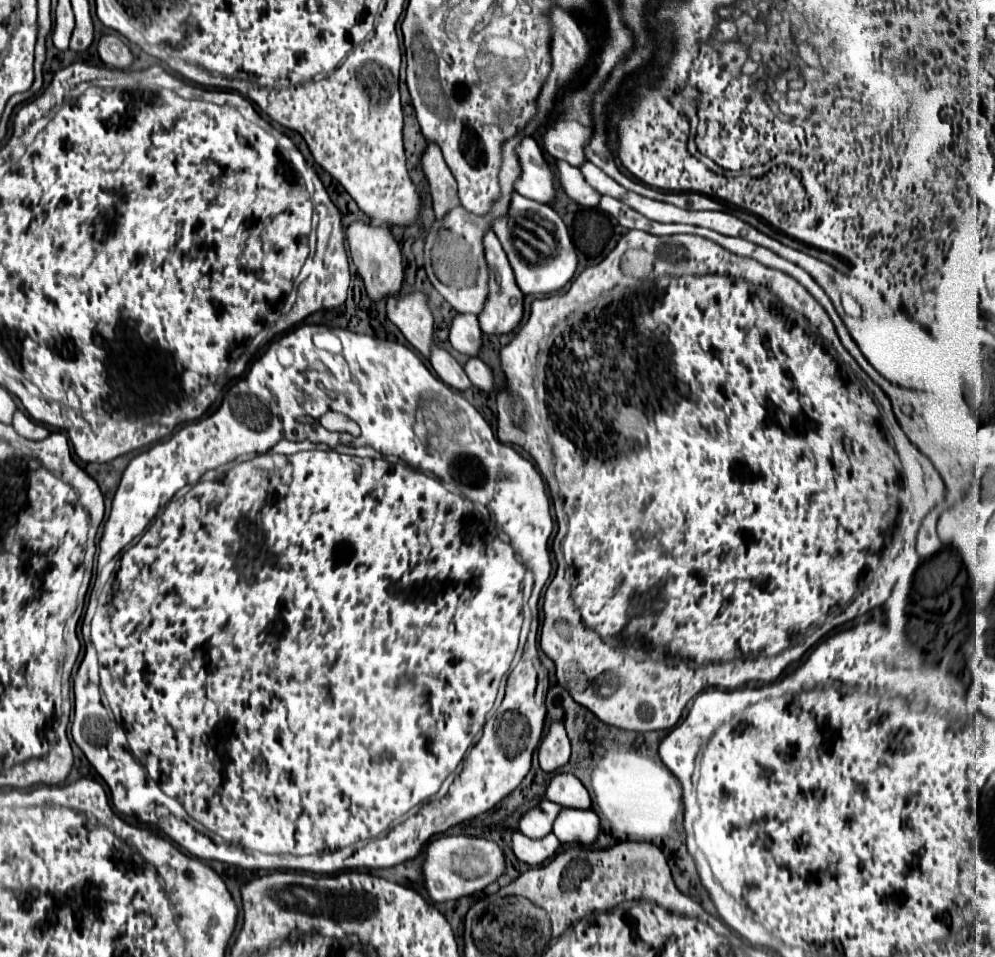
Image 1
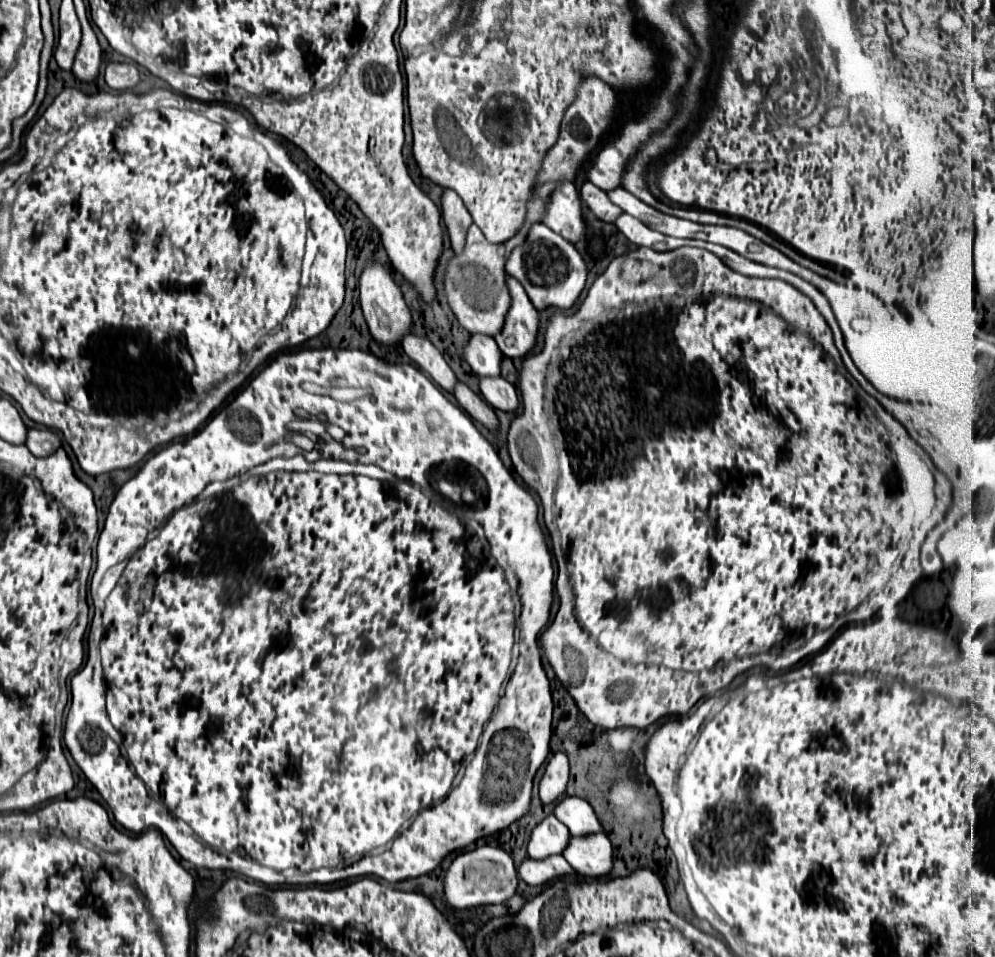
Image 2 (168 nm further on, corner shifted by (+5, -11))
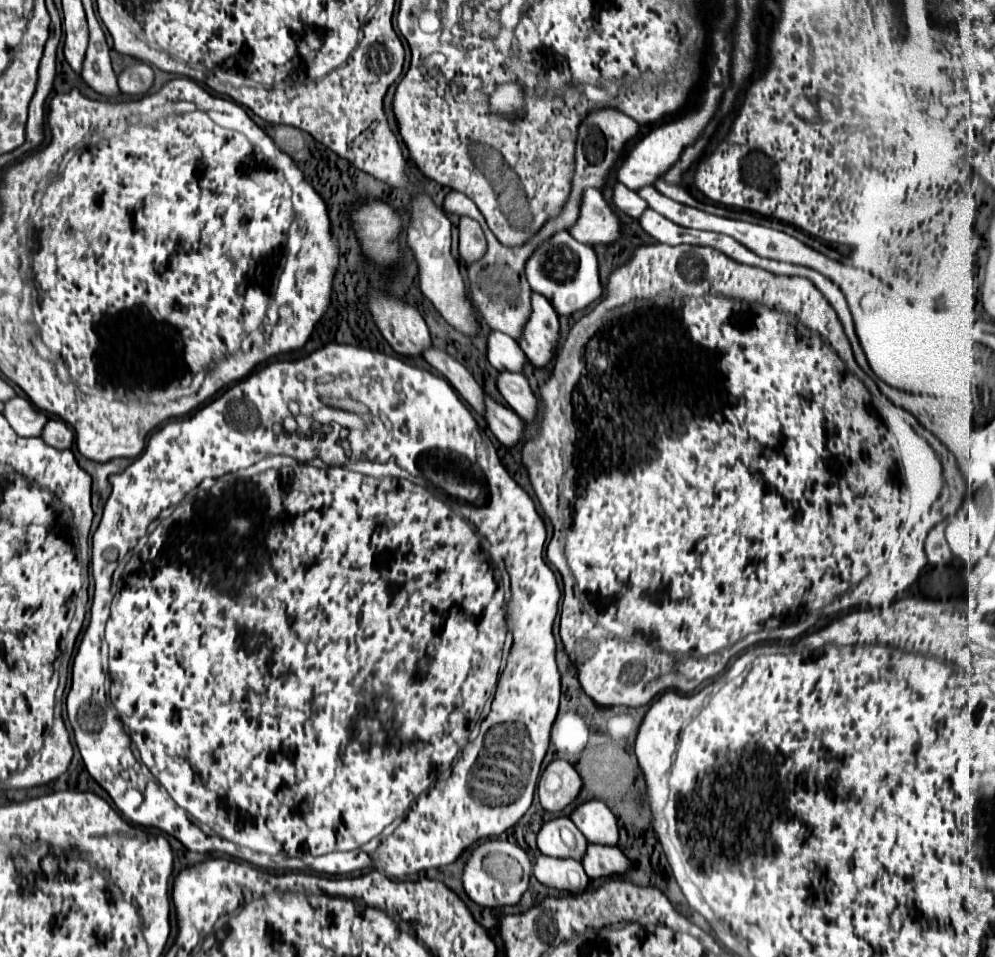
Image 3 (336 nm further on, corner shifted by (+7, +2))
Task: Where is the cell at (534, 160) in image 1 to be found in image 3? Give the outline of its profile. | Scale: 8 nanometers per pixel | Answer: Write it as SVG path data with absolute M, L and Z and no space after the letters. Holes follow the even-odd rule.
M588 188L582 202L582 214L570 234L588 246L610 246L620 242L622 224L612 212L608 200L600 190Z

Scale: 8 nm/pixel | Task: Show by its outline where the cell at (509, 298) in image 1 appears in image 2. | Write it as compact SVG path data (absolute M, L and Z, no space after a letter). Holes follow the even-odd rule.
M508 273L506 285L510 287L510 311L506 313L506 323L502 331L494 335L494 341L506 357L516 359L524 357L534 347L540 317L522 285Z

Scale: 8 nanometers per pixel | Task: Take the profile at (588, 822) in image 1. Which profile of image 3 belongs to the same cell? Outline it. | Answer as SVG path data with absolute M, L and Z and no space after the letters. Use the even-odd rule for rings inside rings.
M590 844L588 850L586 850L586 856L582 860L582 866L584 866L586 874L592 880L596 880L596 878L608 878L608 876L626 874L630 870L632 862L616 846Z

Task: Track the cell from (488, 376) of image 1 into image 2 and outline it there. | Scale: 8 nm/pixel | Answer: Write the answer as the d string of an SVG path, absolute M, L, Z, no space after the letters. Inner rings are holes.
M480 377L480 393L484 401L500 411L514 411L518 407L518 395L514 385L502 377Z

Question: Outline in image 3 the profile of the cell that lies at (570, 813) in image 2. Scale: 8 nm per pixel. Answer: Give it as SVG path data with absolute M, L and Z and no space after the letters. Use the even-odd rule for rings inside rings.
M590 800L590 802L580 804L572 812L570 820L586 836L588 842L606 844L606 846L616 846L618 844L616 816L612 814L612 810L604 802Z

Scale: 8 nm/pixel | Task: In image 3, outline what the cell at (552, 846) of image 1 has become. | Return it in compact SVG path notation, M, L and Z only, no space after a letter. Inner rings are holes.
M538 856L534 864L534 876L540 884L554 888L554 890L566 890L566 892L584 892L588 886L588 876L580 862L576 860L560 860L550 856Z

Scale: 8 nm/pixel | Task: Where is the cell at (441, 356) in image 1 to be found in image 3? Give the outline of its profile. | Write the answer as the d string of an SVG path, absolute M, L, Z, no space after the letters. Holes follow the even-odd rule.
M486 396L486 422L494 436L500 440L502 446L514 448L522 436L524 436L524 422L506 406L494 402L490 396Z

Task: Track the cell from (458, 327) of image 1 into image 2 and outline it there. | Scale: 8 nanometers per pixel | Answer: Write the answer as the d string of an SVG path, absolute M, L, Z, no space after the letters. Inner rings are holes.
M470 335L464 345L464 361L476 375L500 375L502 353L496 341L488 335Z

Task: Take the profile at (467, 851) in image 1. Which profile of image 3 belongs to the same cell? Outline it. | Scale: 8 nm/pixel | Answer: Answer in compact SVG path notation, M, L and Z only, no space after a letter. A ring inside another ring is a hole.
M486 840L472 850L472 856L462 874L462 882L472 902L486 908L500 908L500 906L514 906L520 902L522 894L528 890L530 876L532 876L532 862L520 846L510 844L506 840Z

